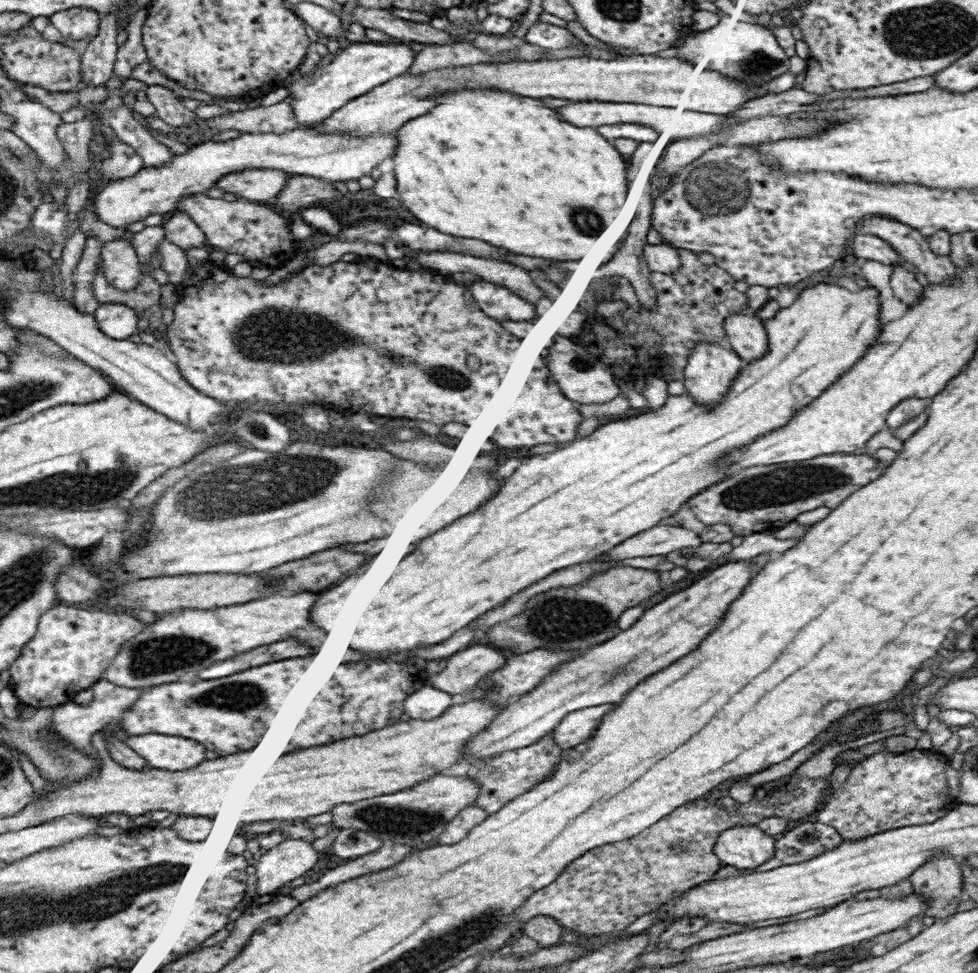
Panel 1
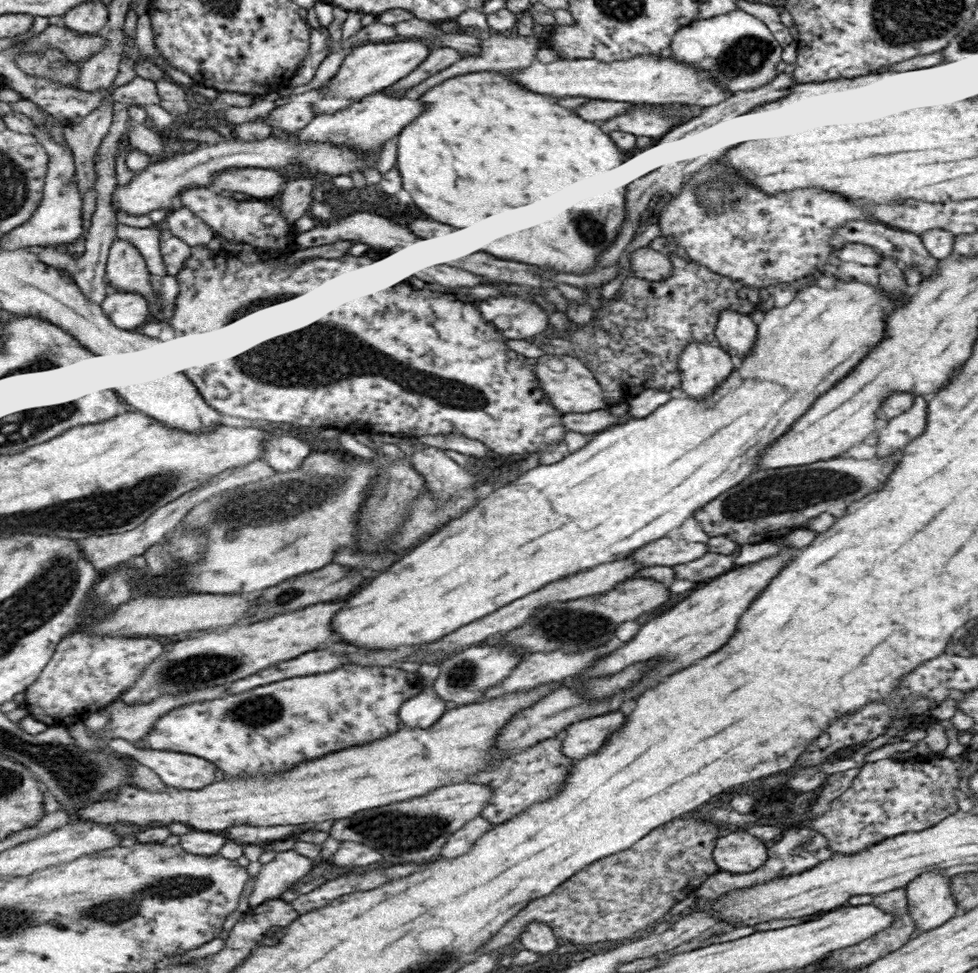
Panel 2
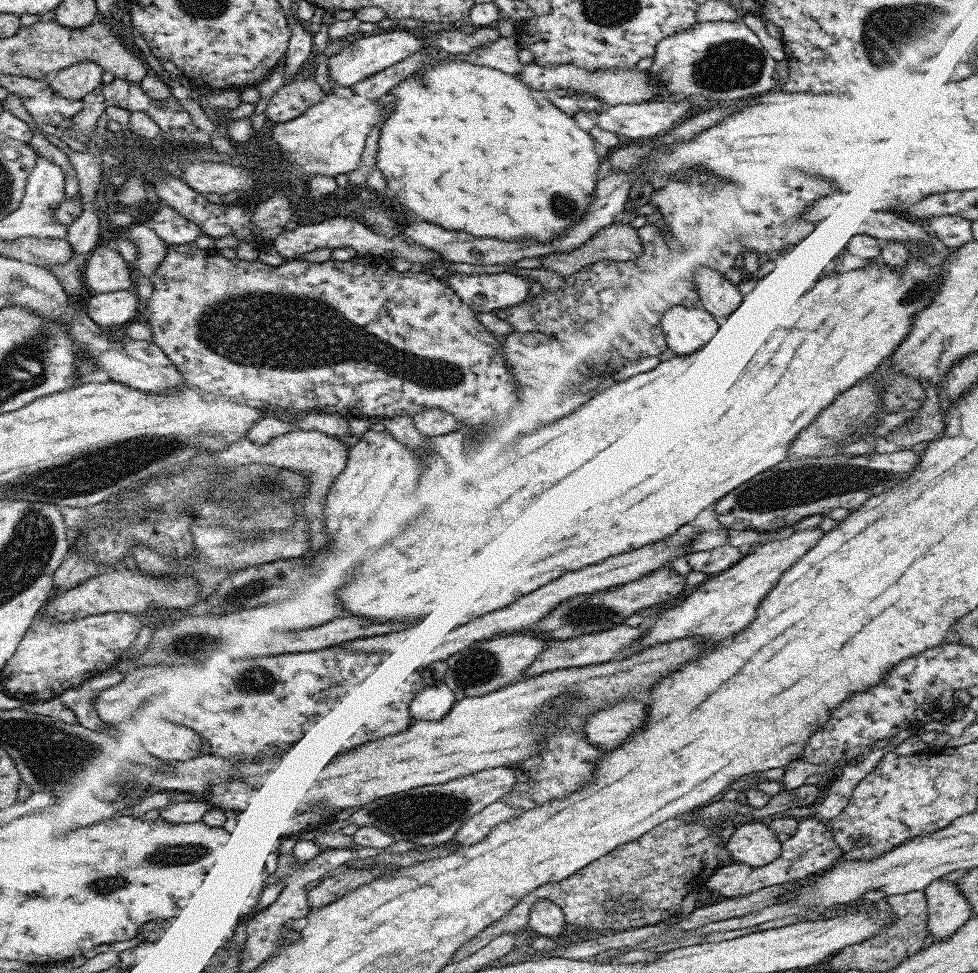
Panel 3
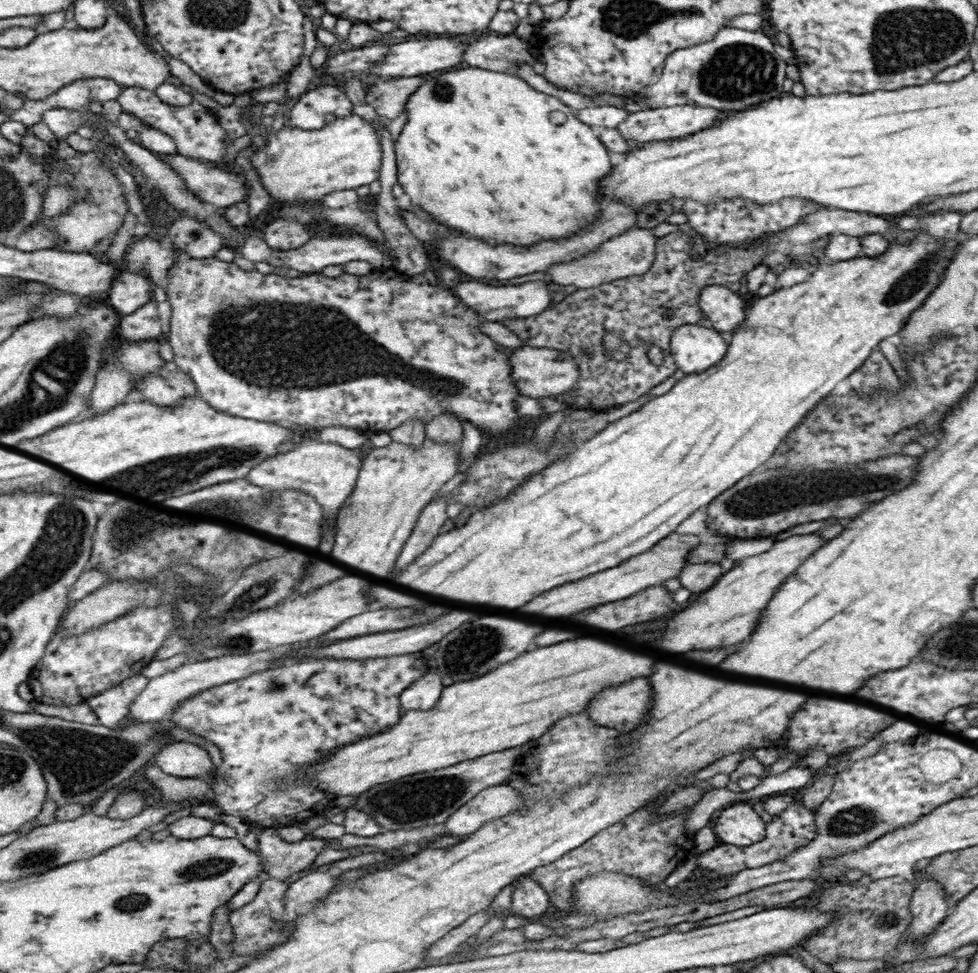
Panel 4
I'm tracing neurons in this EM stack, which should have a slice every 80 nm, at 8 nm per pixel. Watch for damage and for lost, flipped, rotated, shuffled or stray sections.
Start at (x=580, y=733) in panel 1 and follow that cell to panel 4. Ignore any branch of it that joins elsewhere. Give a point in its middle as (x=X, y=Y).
(x=624, y=708)

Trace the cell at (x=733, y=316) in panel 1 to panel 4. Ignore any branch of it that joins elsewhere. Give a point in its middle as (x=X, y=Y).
(x=723, y=309)

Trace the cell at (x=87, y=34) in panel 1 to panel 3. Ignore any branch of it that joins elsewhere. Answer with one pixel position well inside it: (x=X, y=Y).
(x=79, y=11)

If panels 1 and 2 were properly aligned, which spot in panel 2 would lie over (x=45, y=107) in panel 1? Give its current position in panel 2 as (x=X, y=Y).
(x=52, y=107)

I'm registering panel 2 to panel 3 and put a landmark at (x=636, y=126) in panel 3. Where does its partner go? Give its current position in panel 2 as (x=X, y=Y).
(x=650, y=124)

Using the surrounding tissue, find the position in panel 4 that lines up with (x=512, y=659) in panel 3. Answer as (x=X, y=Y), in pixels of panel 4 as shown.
(x=504, y=637)

